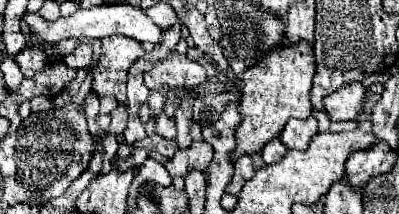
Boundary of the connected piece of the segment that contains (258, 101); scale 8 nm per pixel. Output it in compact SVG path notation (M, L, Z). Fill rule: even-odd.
M308 41L286 43L272 47L262 61L254 67L248 67L242 75L242 99L240 99L240 115L242 123L236 131L236 149L232 161L236 161L242 153L256 153L266 145L266 141L276 139L278 133L284 129L290 117L310 117L310 91L312 79L316 75L316 61L314 51Z

